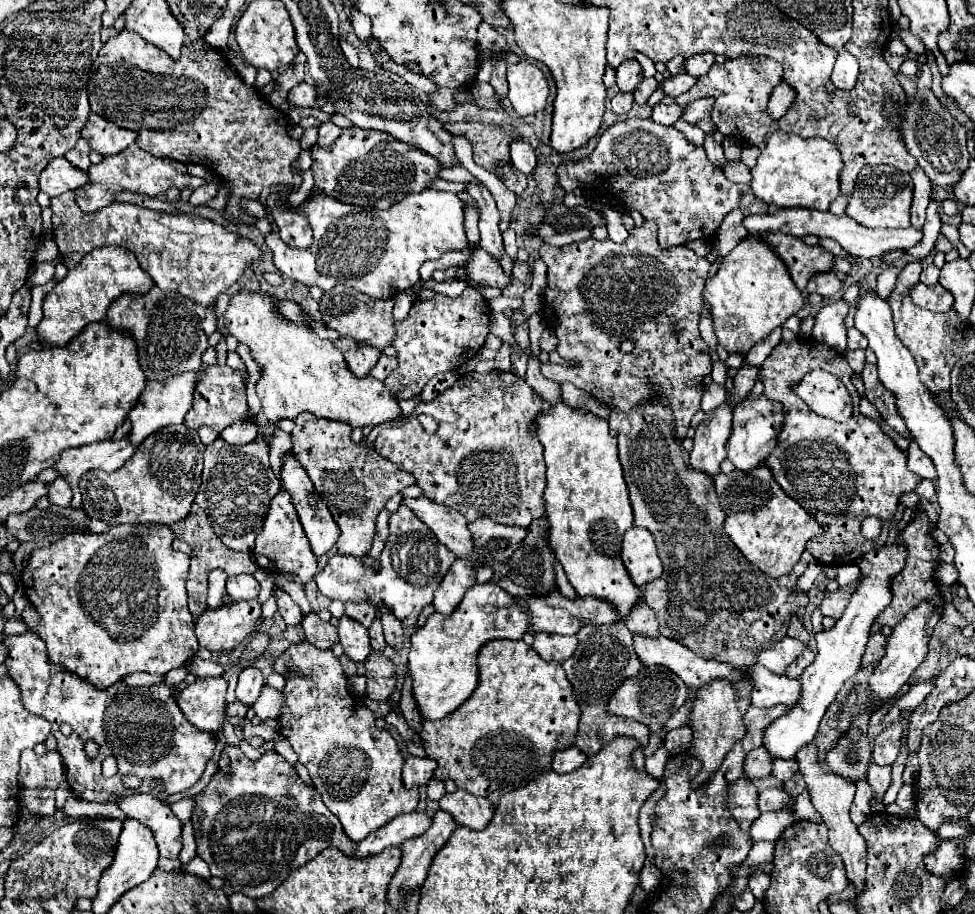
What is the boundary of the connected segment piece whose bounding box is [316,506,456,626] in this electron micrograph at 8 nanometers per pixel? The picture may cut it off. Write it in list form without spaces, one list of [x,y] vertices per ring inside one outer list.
[[[400,506],[390,518],[390,536],[378,560],[372,560],[370,556],[356,558],[334,554],[326,568],[316,576],[316,584],[318,590],[330,600],[356,604],[368,602],[374,608],[386,606],[402,626],[416,626],[422,608],[432,604],[434,590],[454,560],[456,556],[436,540],[432,530],[428,530],[428,526],[424,526],[412,510]]]

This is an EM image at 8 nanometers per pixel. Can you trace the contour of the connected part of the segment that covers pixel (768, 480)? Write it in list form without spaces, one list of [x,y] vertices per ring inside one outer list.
[[[758,466],[750,472],[734,470],[732,474],[718,474],[714,482],[720,504],[728,510],[724,532],[730,540],[764,574],[770,574],[772,578],[790,574],[794,564],[800,560],[806,542],[818,536],[822,526],[818,526],[812,514],[808,514],[778,486],[766,466]]]

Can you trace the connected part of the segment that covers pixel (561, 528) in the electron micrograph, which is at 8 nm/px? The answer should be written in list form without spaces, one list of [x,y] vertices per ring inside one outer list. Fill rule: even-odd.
[[[562,400],[552,404],[548,412],[540,412],[536,418],[536,438],[544,446],[544,460],[546,460],[546,518],[550,524],[550,544],[564,566],[564,572],[574,586],[580,598],[584,596],[598,596],[610,602],[620,618],[626,618],[632,606],[640,600],[640,590],[632,584],[622,560],[620,560],[620,544],[624,532],[632,526],[632,506],[628,500],[628,488],[622,476],[622,466],[618,462],[618,448],[616,438],[608,432],[608,422],[588,410],[570,408]]]

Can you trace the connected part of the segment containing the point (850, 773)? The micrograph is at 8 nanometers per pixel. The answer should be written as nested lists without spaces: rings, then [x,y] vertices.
[[[870,710],[866,714],[860,714],[850,730],[838,740],[838,746],[834,746],[828,756],[828,768],[834,774],[840,774],[844,778],[850,778],[852,782],[864,780],[866,770],[870,766],[870,744],[866,738],[866,730],[868,730],[868,720],[870,720]]]

